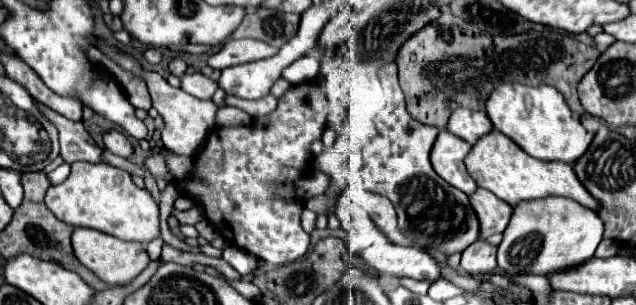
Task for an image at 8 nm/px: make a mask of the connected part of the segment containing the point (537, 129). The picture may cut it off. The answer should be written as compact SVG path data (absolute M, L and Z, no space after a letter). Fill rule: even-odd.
M500 84L486 102L488 118L494 128L512 138L524 152L538 160L558 160L576 164L592 144L594 134L588 132L580 120L572 118L562 94L552 86L524 86L524 84Z

